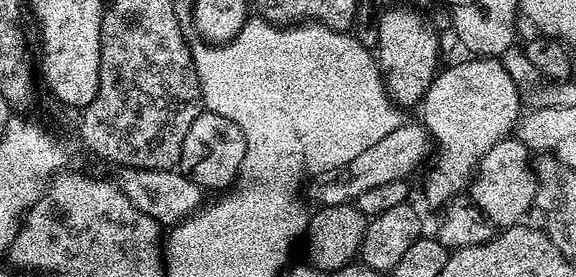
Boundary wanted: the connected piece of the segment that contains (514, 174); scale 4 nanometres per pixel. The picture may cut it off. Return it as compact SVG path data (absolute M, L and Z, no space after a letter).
M509 136L494 144L494 148L490 148L490 152L486 152L474 167L470 178L470 202L493 227L503 228L523 223L524 213L533 209L536 201L536 175L530 158L528 162L528 155L529 148L515 136Z

